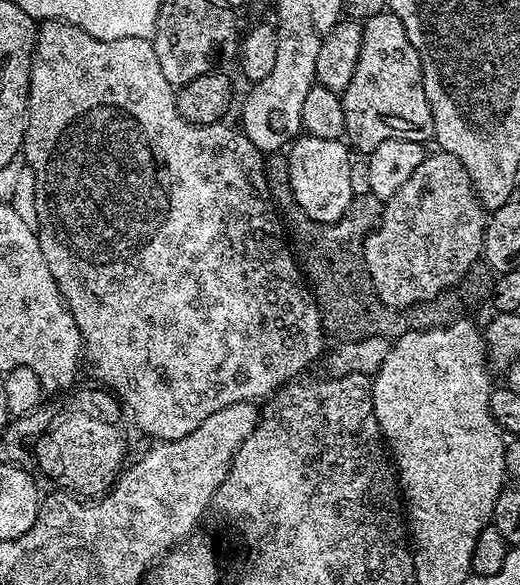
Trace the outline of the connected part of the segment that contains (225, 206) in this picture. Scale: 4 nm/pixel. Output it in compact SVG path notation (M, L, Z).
M46 20L39 25L32 51L28 125L24 131L22 155L26 167L34 170L36 179L34 206L42 258L46 258L46 266L50 266L50 274L54 274L54 282L58 282L64 305L71 310L84 339L86 368L101 380L97 381L127 411L128 408L132 411L133 422L146 435L153 436L156 442L186 438L198 430L210 414L226 410L226 406L260 402L271 397L285 384L295 381L303 373L300 372L303 368L311 369L317 348L320 348L313 290L308 287L296 262L286 239L285 225L272 203L265 180L263 153L239 127L227 128L224 122L211 126L186 122L176 109L176 94L177 89L166 82L166 74L162 74L151 40L141 36L117 40L94 38L78 25L68 24L65 20Z

